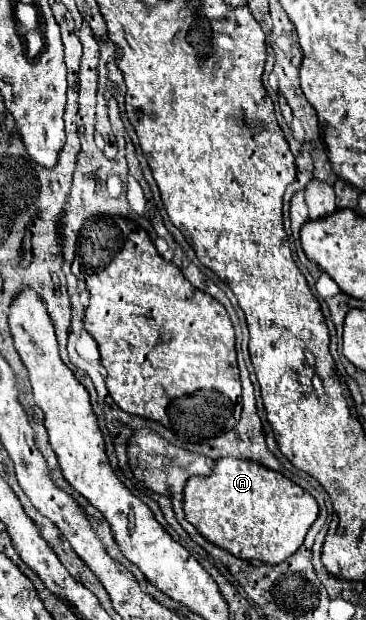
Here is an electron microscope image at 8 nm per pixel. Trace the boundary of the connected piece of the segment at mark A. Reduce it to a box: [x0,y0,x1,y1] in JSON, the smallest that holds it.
[183,457,319,563]

